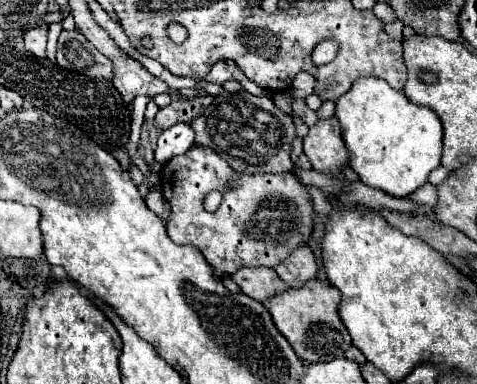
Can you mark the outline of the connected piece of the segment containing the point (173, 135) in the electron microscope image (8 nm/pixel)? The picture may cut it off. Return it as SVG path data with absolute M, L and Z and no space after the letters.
M178 123L170 129L166 129L156 145L156 161L164 165L176 155L186 153L194 145L194 129L188 123Z

